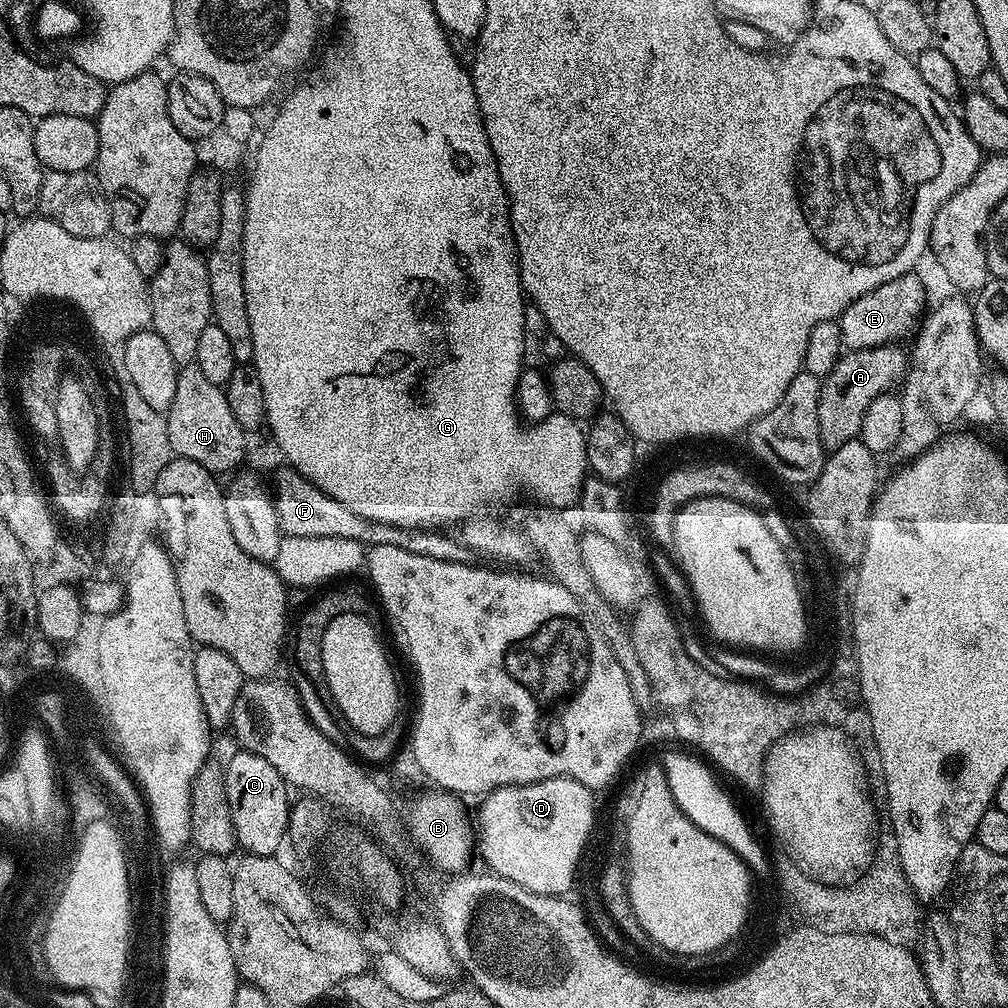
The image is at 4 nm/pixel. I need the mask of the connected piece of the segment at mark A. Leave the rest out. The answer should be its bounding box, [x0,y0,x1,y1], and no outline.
[818,344,909,449]

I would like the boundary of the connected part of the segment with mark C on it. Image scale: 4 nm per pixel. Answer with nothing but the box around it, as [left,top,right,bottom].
[224,750,290,856]

